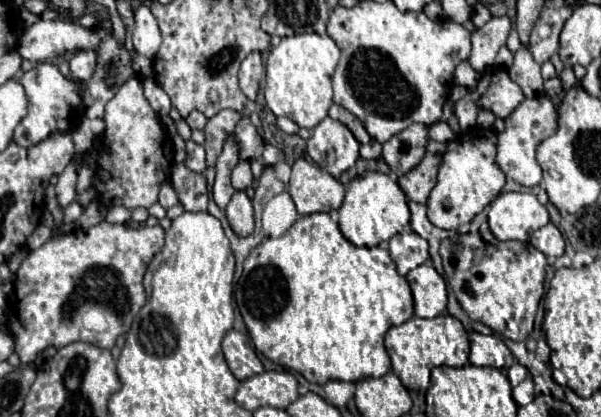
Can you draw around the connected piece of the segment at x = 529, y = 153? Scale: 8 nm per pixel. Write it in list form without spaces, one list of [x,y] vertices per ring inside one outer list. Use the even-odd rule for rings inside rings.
[[[539,95],[533,99],[525,99],[507,119],[505,131],[499,133],[497,143],[497,165],[501,171],[511,177],[515,183],[523,187],[535,187],[541,183],[541,165],[535,159],[535,149],[541,141],[551,137],[557,131],[557,105],[561,105],[561,97]]]

